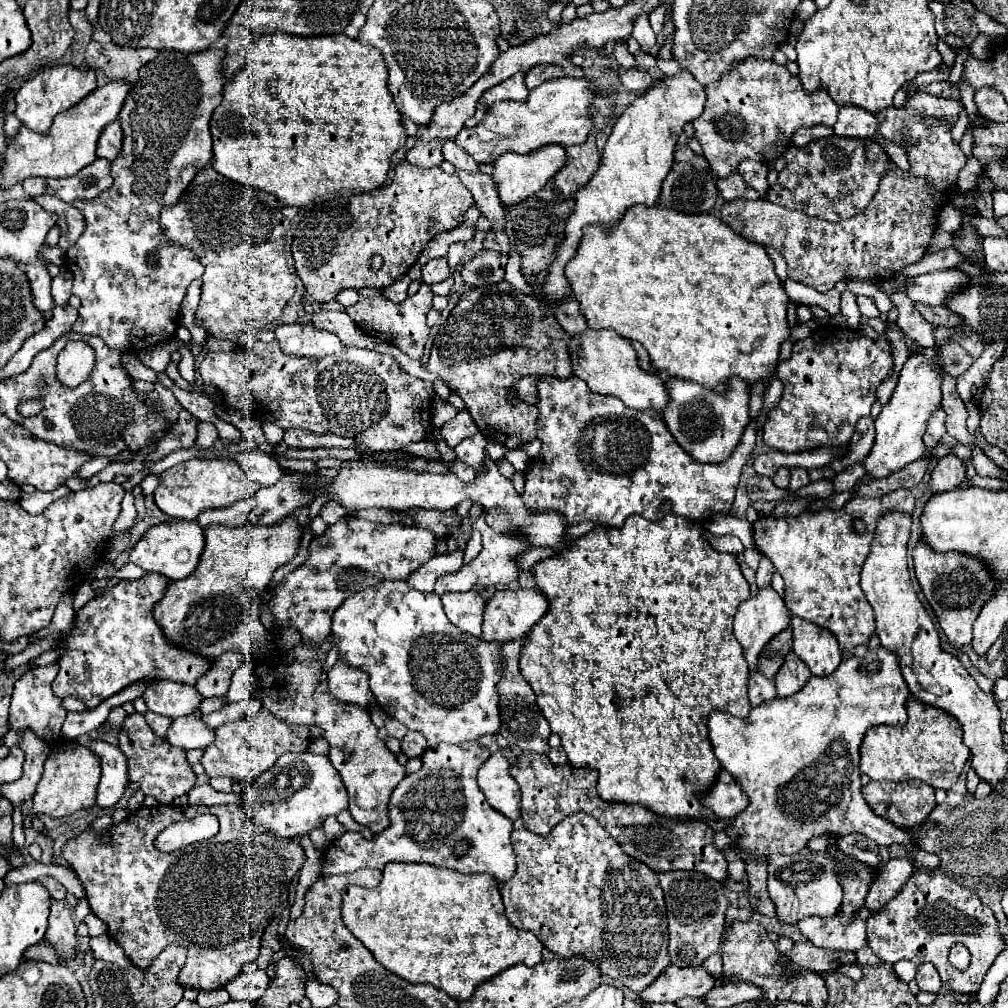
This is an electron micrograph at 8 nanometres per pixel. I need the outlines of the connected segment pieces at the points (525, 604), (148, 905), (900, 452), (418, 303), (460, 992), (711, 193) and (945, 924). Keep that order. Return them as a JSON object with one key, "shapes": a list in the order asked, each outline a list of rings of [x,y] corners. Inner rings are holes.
{"shapes":[[[[500,588],[494,592],[494,596],[488,600],[488,604],[484,608],[484,622],[482,622],[480,638],[484,642],[496,642],[498,646],[502,646],[510,640],[524,638],[530,632],[530,628],[542,618],[542,614],[546,610],[548,610],[548,602],[538,588],[530,588],[530,590]]],[[[158,804],[154,808],[140,808],[136,812],[132,812],[124,822],[120,822],[118,826],[112,826],[110,828],[112,832],[112,840],[108,844],[96,844],[96,840],[100,840],[100,836],[92,834],[92,832],[82,832],[80,836],[72,838],[64,848],[64,858],[70,862],[70,866],[74,868],[74,872],[78,874],[82,886],[84,886],[84,892],[86,892],[86,898],[90,902],[90,908],[92,912],[102,920],[106,922],[108,926],[108,934],[124,948],[126,956],[134,962],[134,966],[138,968],[148,968],[154,958],[170,944],[178,944],[178,946],[184,946],[188,950],[188,962],[186,966],[180,970],[178,974],[178,984],[182,984],[184,988],[194,988],[194,990],[218,990],[218,988],[224,988],[226,982],[230,982],[238,972],[246,972],[244,966],[252,964],[254,962],[254,972],[257,970],[255,963],[256,956],[258,956],[258,950],[260,950],[260,938],[266,930],[266,926],[278,918],[284,908],[288,906],[288,888],[290,888],[290,882],[294,878],[294,874],[302,868],[302,864],[306,862],[306,854],[304,854],[304,848],[300,848],[300,842],[294,840],[294,842],[278,842],[278,838],[266,838],[264,834],[250,834],[250,830],[246,830],[246,826],[242,826],[242,808],[238,804],[226,804],[226,806],[186,806],[186,808],[176,808],[176,806],[168,806],[168,804]],[[200,814],[216,814],[218,820],[220,820],[220,832],[212,838],[212,840],[204,840],[204,842],[196,842],[192,846],[184,846],[180,852],[174,852],[174,854],[164,854],[156,848],[156,838],[158,834],[168,828],[168,824],[174,824],[174,822],[180,822],[180,820],[192,820],[194,816],[200,816]]],[[[960,328],[936,329],[934,333],[936,360],[927,360],[922,354],[911,354],[904,362],[904,366],[902,366],[902,370],[898,374],[898,384],[894,388],[894,394],[888,400],[888,404],[882,406],[882,412],[876,418],[876,440],[874,440],[874,446],[872,446],[870,454],[862,460],[862,466],[864,466],[868,478],[872,478],[872,480],[886,478],[886,476],[898,472],[900,468],[904,468],[906,464],[910,464],[912,460],[924,458],[928,454],[928,448],[922,442],[922,436],[926,432],[928,412],[936,410],[936,406],[942,400],[940,372],[935,368],[936,364],[941,365],[937,349],[940,348],[942,342],[950,340],[954,334],[960,334]]],[[[420,284],[418,292],[408,296],[404,302],[394,304],[388,298],[384,298],[382,294],[372,296],[372,298],[360,298],[354,306],[348,308],[348,316],[360,326],[360,330],[366,330],[366,334],[380,338],[384,342],[390,342],[394,346],[398,346],[404,354],[408,354],[410,358],[418,360],[422,356],[424,344],[428,340],[430,328],[426,324],[426,312],[432,308],[432,290],[428,284]]],[[[386,864],[384,878],[374,890],[360,886],[344,890],[342,920],[386,970],[412,984],[432,984],[456,1002],[472,998],[480,984],[514,964],[534,966],[542,960],[542,942],[508,922],[500,884],[490,874],[462,874],[430,864]]],[[[678,144],[676,152],[674,152],[674,164],[662,184],[662,194],[658,204],[664,208],[672,208],[684,214],[702,214],[702,212],[710,212],[712,206],[718,200],[718,188],[716,188],[718,176],[710,170],[706,158],[702,154],[692,152],[688,146]]],[[[914,870],[898,896],[892,898],[880,914],[866,920],[866,936],[870,948],[882,962],[894,964],[898,960],[910,960],[916,966],[932,962],[942,984],[960,994],[976,994],[986,970],[1004,950],[1004,938],[998,930],[994,912],[978,898],[978,894],[974,894],[974,890],[954,882],[942,870],[934,870],[934,874]],[[956,942],[962,942],[972,954],[972,962],[964,972],[948,962],[948,950]]]]}

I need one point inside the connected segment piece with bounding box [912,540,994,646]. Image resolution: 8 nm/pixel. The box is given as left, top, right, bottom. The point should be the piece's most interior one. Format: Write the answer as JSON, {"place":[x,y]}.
{"place":[956,587]}

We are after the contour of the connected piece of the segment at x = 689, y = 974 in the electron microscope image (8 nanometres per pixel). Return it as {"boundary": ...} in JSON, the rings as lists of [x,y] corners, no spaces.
{"boundary":[[[668,966],[650,986],[636,992],[638,1000],[642,1004],[664,1004],[664,1002],[678,1002],[686,996],[702,996],[714,986],[714,980],[710,974],[698,966],[698,968],[678,968]]]}

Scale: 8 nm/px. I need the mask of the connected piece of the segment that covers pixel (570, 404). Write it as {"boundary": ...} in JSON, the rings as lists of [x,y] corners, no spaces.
{"boundary":[[[542,376],[538,378],[536,388],[538,388],[536,430],[542,442],[542,450],[532,460],[526,472],[526,484],[522,492],[522,500],[530,508],[530,512],[554,510],[562,514],[568,524],[592,520],[596,524],[604,524],[612,528],[620,528],[630,514],[642,514],[648,520],[660,518],[662,516],[660,506],[664,500],[672,500],[674,514],[692,518],[696,522],[706,522],[716,512],[730,512],[740,470],[754,450],[756,428],[758,428],[756,420],[752,420],[746,426],[738,450],[734,450],[734,454],[726,462],[702,464],[696,462],[688,452],[680,448],[680,444],[666,428],[662,414],[656,410],[640,412],[624,406],[616,398],[594,394],[586,386],[586,382],[578,376],[570,376],[570,378]]]}

